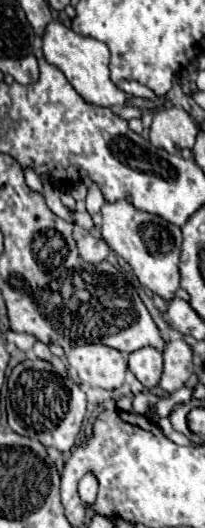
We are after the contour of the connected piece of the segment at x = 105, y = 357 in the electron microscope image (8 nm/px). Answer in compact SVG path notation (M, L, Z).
M82 345L74 347L68 355L68 363L76 369L82 383L100 389L116 389L124 383L128 363L122 353L106 345Z

